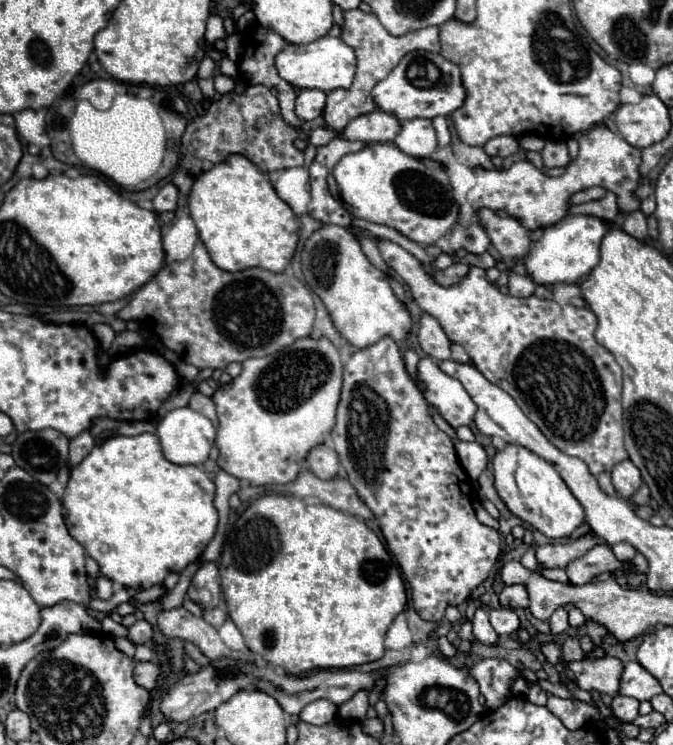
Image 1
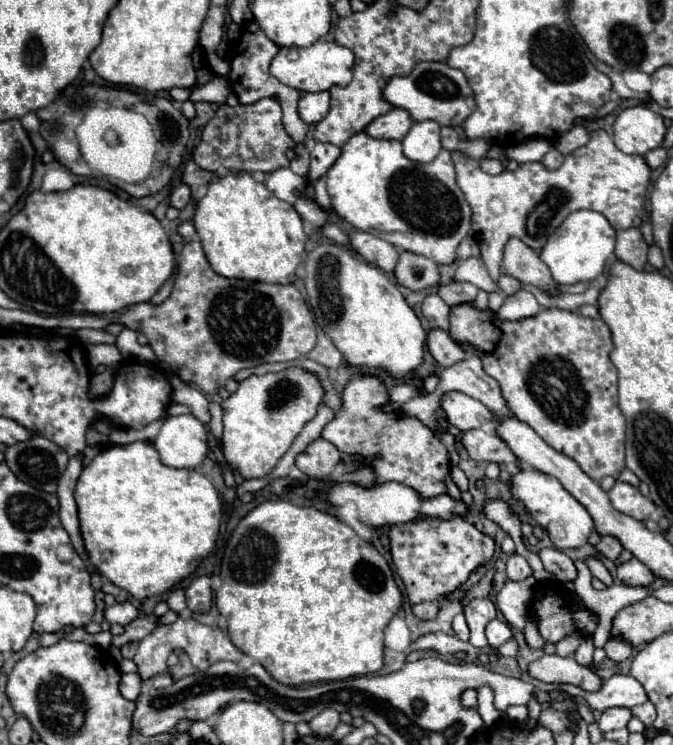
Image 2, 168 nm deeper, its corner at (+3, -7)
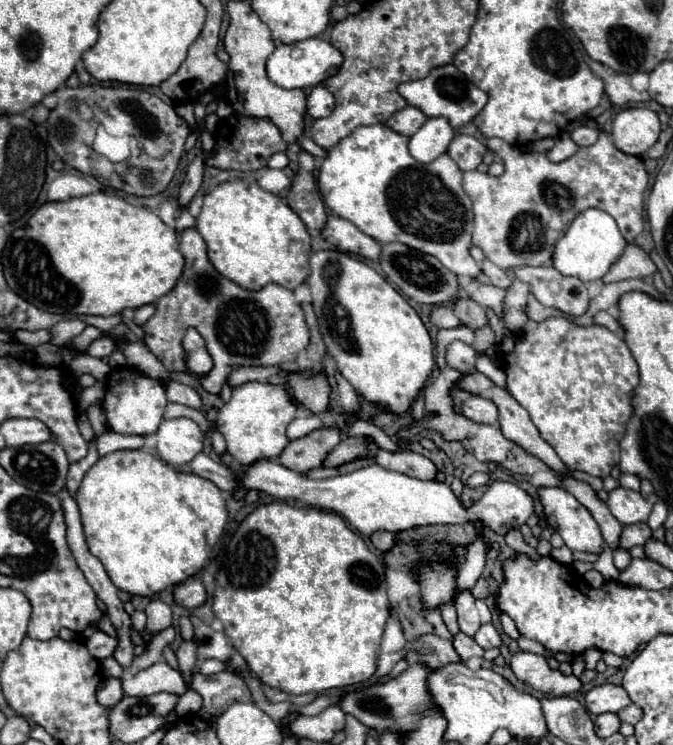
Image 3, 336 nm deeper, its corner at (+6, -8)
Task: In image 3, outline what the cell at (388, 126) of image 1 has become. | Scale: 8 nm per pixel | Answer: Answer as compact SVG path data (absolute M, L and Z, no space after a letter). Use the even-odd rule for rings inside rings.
M408 105L408 107L396 111L396 113L394 113L394 115L392 115L384 125L390 127L392 131L400 133L400 135L410 137L410 135L414 135L414 133L424 125L426 119L428 119L428 117L426 117L420 109Z

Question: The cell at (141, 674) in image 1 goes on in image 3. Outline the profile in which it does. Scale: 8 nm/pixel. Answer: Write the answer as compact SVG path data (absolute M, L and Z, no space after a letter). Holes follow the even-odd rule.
M116 677L104 679L104 683L98 687L98 693L96 693L98 701L100 701L102 705L106 705L106 707L114 707L114 705L124 697L124 691L122 691L120 683L122 683L122 681L116 679Z

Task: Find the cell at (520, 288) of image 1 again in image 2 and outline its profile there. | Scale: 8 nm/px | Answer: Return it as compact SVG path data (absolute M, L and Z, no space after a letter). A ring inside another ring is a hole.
M501 274L499 280L497 280L497 286L499 286L499 290L503 294L509 296L509 294L515 294L521 288L521 282L515 280L515 278L511 278L511 276L507 276L507 274Z

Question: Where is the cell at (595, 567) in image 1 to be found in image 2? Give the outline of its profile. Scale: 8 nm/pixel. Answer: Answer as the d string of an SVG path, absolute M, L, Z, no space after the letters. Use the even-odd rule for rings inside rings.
M541 548L537 552L537 556L541 558L543 568L547 572L551 572L559 582L571 582L571 580L577 578L575 564L561 550L557 550L557 548Z

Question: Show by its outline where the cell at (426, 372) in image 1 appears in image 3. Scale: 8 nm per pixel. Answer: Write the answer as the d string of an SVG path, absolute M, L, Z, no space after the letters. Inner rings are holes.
M470 397L468 401L462 403L460 415L468 415L474 423L496 423L498 421L498 409L492 401L482 399L482 397Z

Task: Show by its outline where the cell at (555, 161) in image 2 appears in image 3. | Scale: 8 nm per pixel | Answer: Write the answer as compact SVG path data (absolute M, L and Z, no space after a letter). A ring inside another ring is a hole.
M562 133L562 135L556 139L554 147L546 153L546 157L548 157L552 163L560 163L560 161L572 157L576 151L578 151L578 145L570 139L568 133Z

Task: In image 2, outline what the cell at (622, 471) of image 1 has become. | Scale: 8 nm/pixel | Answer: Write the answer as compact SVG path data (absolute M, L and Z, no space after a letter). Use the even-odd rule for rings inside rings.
M617 480L615 486L609 490L609 498L615 510L633 516L635 520L645 520L655 512L655 504L647 496L641 496L639 488L627 482Z

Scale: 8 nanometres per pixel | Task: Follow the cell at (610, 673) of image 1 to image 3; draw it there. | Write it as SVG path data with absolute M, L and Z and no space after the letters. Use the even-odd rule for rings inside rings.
M520 651L512 657L510 667L522 683L526 683L546 695L556 695L556 697L572 695L572 693L580 691L580 687L582 687L582 681L574 673L564 675L558 669L556 671L550 669L550 665L546 663L546 659L542 655Z

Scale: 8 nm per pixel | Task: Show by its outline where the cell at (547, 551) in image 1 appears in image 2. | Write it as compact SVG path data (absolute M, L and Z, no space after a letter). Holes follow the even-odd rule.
M603 536L601 542L595 548L597 548L599 554L603 554L603 556L607 556L611 560L615 560L623 552L623 546L621 546L619 538L615 538L615 536Z

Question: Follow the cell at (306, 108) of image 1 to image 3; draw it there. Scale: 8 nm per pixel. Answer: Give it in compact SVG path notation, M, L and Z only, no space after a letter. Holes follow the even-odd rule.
M318 85L308 93L306 111L310 117L314 117L314 119L328 117L332 113L332 109L334 109L334 97L324 85Z

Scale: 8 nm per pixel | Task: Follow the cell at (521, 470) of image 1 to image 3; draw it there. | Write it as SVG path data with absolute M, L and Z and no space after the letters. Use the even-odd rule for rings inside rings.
M542 487L538 489L538 497L548 523L572 551L600 553L604 539L598 523L572 493L562 487Z

